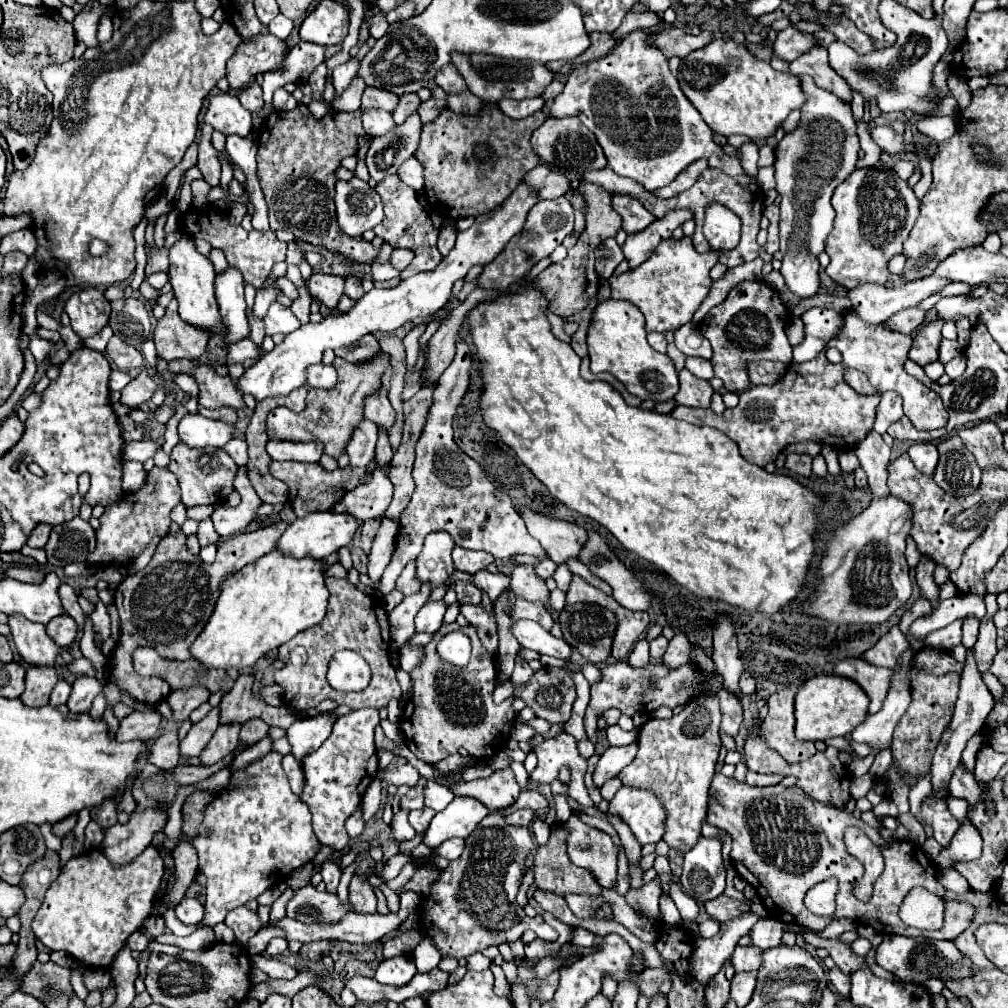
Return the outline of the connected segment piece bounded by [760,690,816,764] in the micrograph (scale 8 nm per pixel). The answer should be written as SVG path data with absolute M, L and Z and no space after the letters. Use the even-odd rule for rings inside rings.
M774 692L766 704L768 716L760 724L760 736L766 740L768 748L776 750L788 764L798 764L814 756L814 742L802 742L794 736L794 692Z

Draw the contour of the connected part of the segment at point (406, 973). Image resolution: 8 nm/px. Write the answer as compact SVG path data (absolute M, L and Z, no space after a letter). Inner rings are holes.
M394 956L394 958L380 962L380 966L376 970L376 980L380 984L388 984L388 986L404 986L412 980L412 976L416 972L418 970L414 966L412 956Z

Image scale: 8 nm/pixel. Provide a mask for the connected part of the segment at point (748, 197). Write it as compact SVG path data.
M706 168L706 170L702 172L702 176L698 178L698 182L696 182L692 188L688 188L688 190L676 194L674 198L668 198L668 200L656 198L654 194L646 192L638 182L634 182L634 180L630 180L630 178L624 178L624 192L636 196L636 198L644 204L644 208L646 208L650 214L654 214L656 218L660 218L660 216L664 216L668 210L676 210L676 208L692 210L692 212L696 214L696 242L694 242L694 248L696 248L698 252L708 252L708 250L710 250L710 244L706 242L706 238L704 238L704 234L702 234L702 214L704 214L706 206L708 206L708 204L714 204L714 202L724 204L726 208L730 208L730 210L742 220L742 240L740 240L740 244L738 244L732 252L720 252L720 260L718 260L718 262L724 264L726 268L734 268L734 266L738 266L738 264L744 264L744 262L750 262L750 260L758 258L758 254L760 254L760 246L756 244L756 234L758 234L758 230L760 230L758 224L760 224L760 218L762 218L764 194L762 194L760 186L756 184L756 180L750 178L750 176L746 176L746 174L742 174L742 176L738 176L738 178L730 178L730 176L726 176L726 174L722 174L722 172L714 170L714 168Z

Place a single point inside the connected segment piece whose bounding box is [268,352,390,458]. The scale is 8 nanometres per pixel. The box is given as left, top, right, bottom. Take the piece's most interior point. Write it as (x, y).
(330, 416)

